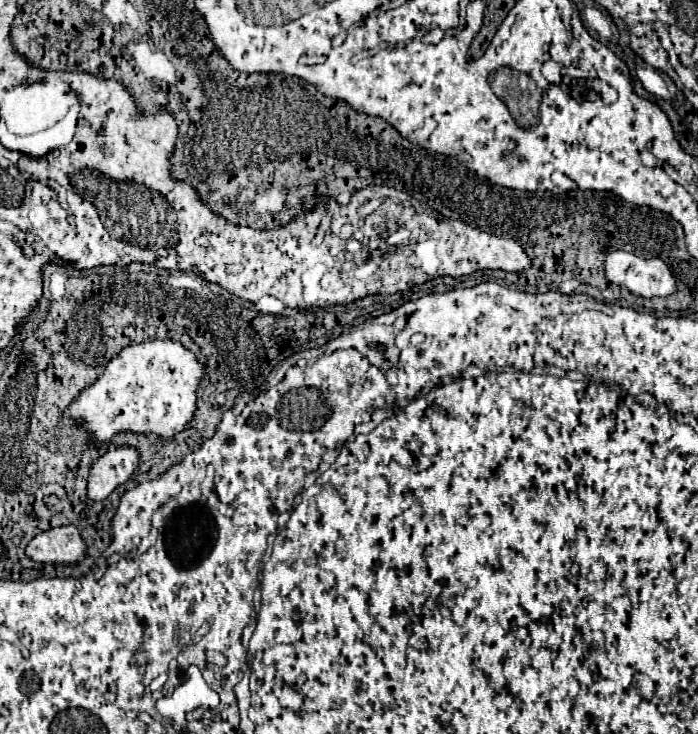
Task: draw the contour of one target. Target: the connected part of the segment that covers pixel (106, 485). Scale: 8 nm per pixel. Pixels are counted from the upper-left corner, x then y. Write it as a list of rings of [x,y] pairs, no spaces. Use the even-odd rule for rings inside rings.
[[[113,448],[105,456],[101,456],[89,472],[89,500],[103,501],[119,484],[125,484],[137,468],[137,460],[139,454],[135,448]]]

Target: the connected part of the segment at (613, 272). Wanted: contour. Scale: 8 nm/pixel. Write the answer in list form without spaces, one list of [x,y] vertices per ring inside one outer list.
[[[622,250],[609,252],[605,258],[605,276],[611,284],[625,286],[635,296],[665,297],[676,290],[676,280],[658,257],[645,259]]]

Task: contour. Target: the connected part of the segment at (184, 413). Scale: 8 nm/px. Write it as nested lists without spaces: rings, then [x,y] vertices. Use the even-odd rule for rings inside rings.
[[[173,338],[131,344],[107,362],[103,376],[89,388],[83,388],[63,416],[71,418],[75,428],[83,428],[89,434],[87,444],[91,448],[109,446],[119,432],[155,434],[161,440],[173,440],[191,426],[203,376],[205,362]]]

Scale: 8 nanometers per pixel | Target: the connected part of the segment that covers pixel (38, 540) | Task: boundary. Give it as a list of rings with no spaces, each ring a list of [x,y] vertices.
[[[73,524],[59,526],[37,534],[27,544],[27,556],[33,562],[73,566],[81,564],[87,556],[87,544]]]

